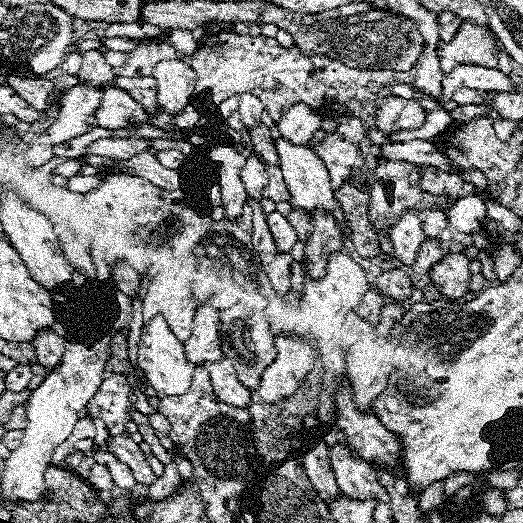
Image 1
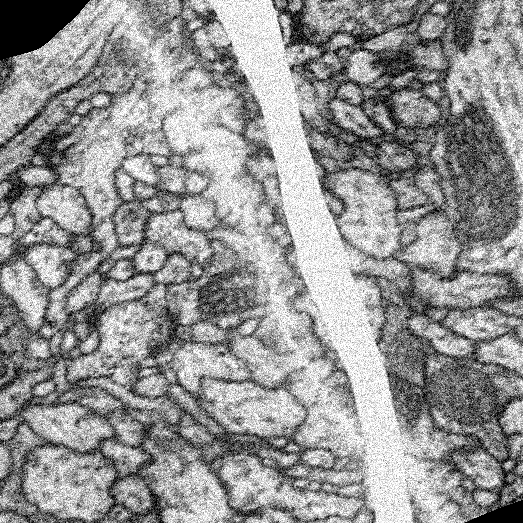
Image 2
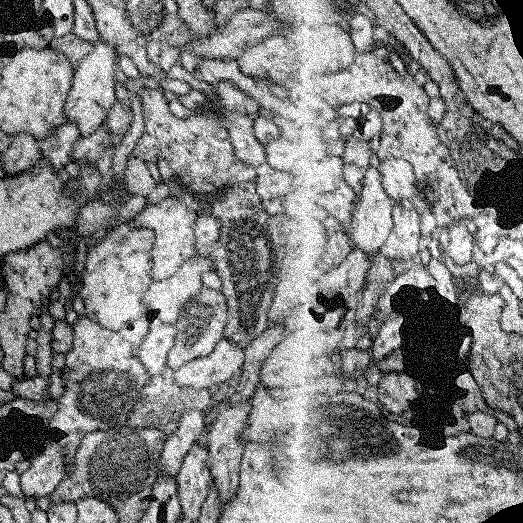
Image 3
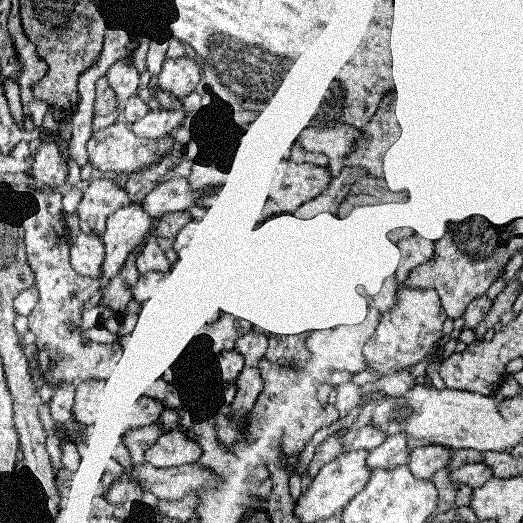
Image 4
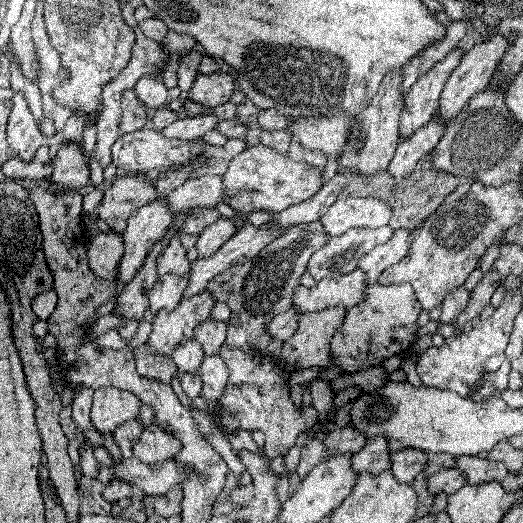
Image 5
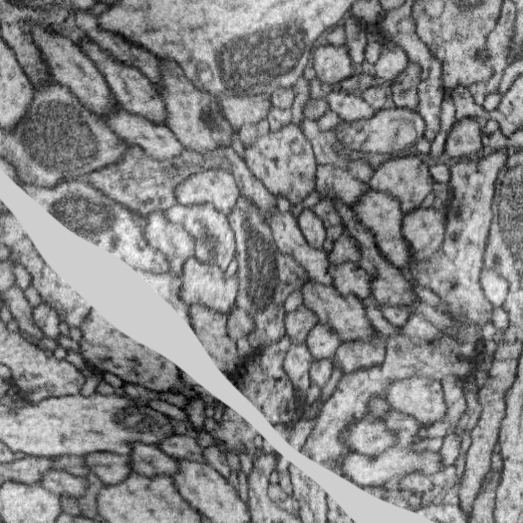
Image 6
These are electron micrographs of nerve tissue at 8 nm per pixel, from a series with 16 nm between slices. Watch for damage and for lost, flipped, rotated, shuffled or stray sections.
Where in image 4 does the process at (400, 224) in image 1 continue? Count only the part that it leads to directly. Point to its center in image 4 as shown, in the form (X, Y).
(157, 124)

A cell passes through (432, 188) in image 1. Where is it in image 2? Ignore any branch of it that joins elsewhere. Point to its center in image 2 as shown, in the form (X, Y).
(332, 63)

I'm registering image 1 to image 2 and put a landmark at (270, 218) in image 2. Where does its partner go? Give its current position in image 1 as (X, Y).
(298, 254)

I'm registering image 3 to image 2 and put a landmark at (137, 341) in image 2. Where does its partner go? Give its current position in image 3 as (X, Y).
(189, 161)

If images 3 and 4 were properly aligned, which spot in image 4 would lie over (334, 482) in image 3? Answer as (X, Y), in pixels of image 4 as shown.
(269, 28)

